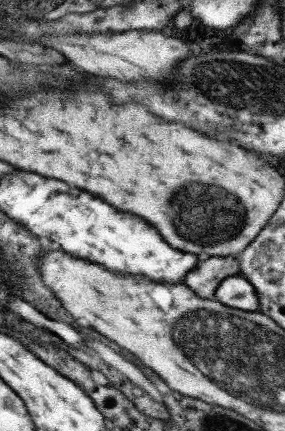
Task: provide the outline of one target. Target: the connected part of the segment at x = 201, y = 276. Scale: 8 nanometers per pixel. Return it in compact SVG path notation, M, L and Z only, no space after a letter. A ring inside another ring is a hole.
M239 256L202 257L197 271L189 272L184 283L203 298L215 299L219 285L229 277L239 276ZM207 259L207 261L205 261Z

